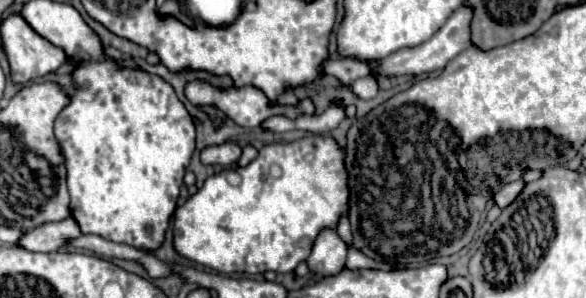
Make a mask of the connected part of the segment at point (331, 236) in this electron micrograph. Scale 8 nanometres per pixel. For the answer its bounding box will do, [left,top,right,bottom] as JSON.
[307,230,347,276]

